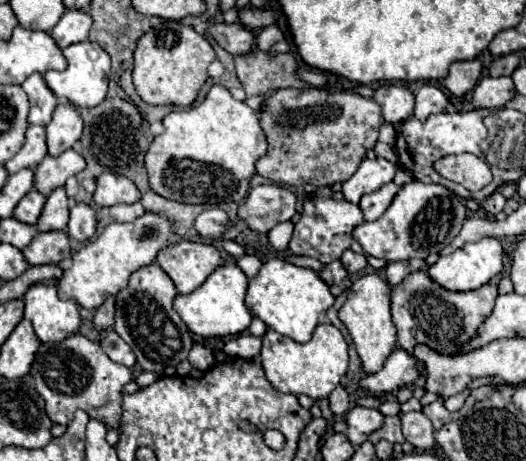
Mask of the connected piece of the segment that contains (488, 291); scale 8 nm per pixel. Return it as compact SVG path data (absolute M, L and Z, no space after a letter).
M414 271L402 283L392 287L392 321L396 327L398 347L414 355L414 347L424 343L440 355L458 355L468 339L476 337L480 323L492 313L498 287L486 283L474 291L448 291L440 287L426 271Z

